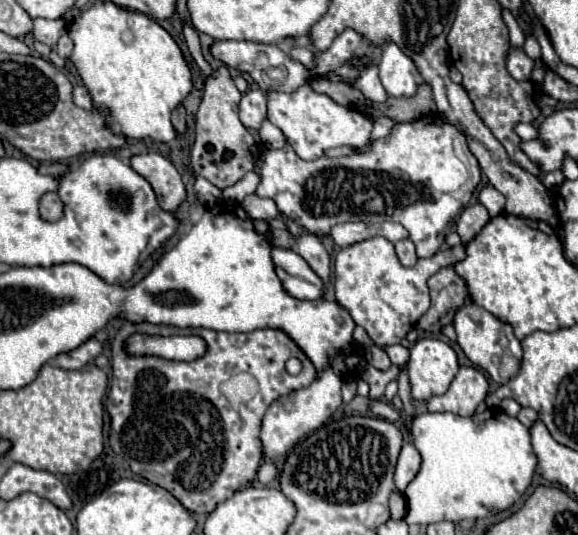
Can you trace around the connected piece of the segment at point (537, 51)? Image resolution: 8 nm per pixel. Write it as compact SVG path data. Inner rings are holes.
M530 32L530 34L528 34L525 38L525 53L533 60L539 59L541 57L541 48L532 32Z

